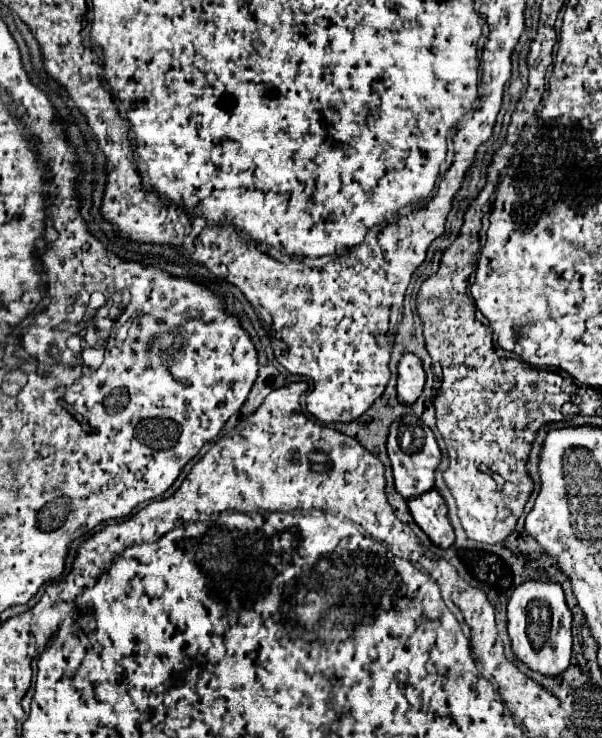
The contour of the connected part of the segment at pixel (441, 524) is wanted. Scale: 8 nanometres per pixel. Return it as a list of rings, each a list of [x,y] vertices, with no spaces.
[[[436,490],[426,492],[424,496],[416,496],[416,500],[408,500],[408,506],[416,524],[424,530],[432,544],[444,550],[454,544],[454,530],[448,520],[448,510]]]

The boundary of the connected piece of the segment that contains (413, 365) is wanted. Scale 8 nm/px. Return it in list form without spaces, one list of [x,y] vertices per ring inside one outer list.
[[[404,354],[404,358],[398,364],[398,386],[396,386],[398,402],[404,406],[412,406],[422,394],[424,384],[426,374],[422,362],[414,354]]]

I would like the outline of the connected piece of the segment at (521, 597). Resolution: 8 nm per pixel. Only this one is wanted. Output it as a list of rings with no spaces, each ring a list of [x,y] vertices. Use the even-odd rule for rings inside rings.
[[[530,582],[520,584],[508,600],[508,634],[512,640],[512,652],[534,672],[544,676],[560,676],[570,666],[572,652],[572,614],[566,606],[564,592],[558,584]]]

